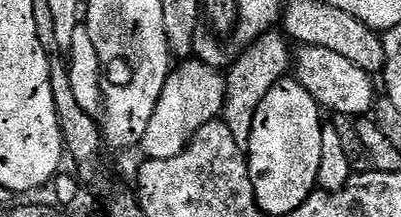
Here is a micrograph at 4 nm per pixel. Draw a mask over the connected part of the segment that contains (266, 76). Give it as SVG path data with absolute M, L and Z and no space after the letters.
M266 33L247 45L230 72L227 71L226 74L226 98L222 119L232 131L232 138L242 151L249 149L252 124L265 95L272 90L276 82L289 73L292 66L292 48L291 52L289 48L291 45L281 33L279 35L276 33Z

